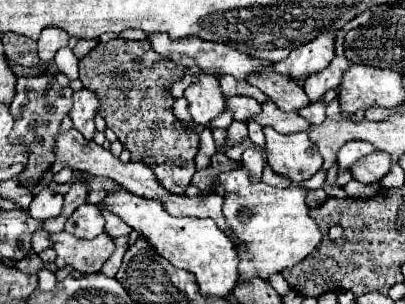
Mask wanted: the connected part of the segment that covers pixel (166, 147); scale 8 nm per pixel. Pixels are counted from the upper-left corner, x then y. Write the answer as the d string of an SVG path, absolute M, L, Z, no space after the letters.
M115 38L107 44L97 44L81 62L79 62L79 80L83 82L83 88L91 90L101 106L99 114L105 118L107 128L111 128L119 142L131 152L133 162L145 162L151 166L157 180L175 194L183 194L187 186L191 184L191 178L195 174L195 154L199 146L199 136L181 124L171 110L173 96L169 92L171 84L177 82L183 76L183 66L173 64L171 60L161 58L151 46L149 40L123 40Z

